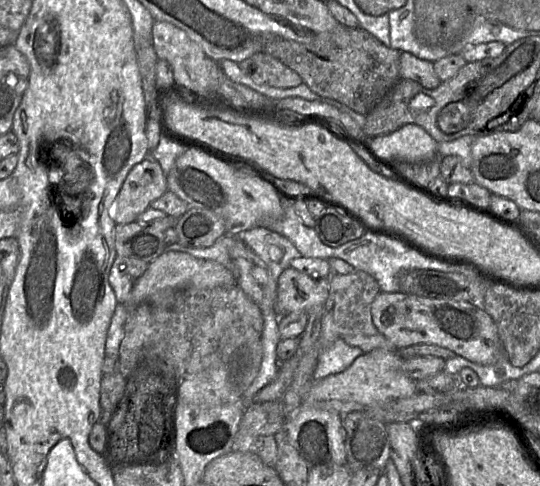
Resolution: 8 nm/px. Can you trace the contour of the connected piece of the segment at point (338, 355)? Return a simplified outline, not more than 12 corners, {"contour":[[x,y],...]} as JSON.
{"contour":[[342,339],[321,351],[311,380],[346,370],[362,352]]}

